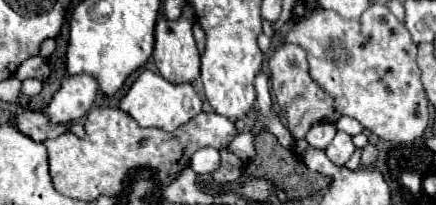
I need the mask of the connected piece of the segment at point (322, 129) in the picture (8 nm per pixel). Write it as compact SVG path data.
M314 123L306 133L306 141L310 143L310 147L324 149L334 139L334 135L336 135L334 123Z

